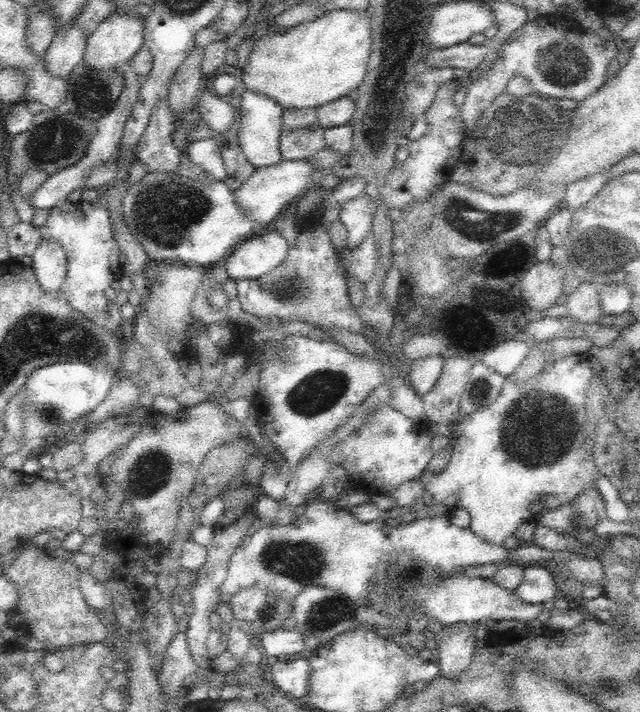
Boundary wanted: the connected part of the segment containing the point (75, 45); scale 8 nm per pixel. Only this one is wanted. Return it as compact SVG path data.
M74 24L57 32L42 59L46 72L56 78L66 78L80 62L86 49L86 35Z

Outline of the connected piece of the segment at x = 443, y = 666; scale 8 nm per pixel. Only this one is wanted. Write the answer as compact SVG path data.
M476 622L440 626L442 632L436 632L435 642L440 656L436 663L442 676L454 678L468 668L477 641L476 626Z

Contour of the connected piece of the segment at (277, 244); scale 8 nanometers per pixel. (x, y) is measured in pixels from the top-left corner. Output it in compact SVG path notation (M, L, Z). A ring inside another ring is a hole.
M268 230L262 236L254 236L240 244L223 261L228 277L255 281L280 266L288 256L288 242L282 234Z

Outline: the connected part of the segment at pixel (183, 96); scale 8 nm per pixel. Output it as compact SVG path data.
M194 47L172 76L166 99L174 118L189 111L197 102L205 79L201 67L202 60L204 49Z

